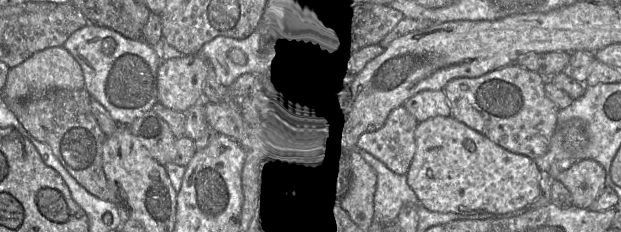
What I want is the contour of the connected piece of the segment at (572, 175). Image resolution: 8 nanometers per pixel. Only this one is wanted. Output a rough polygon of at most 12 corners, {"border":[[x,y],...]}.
{"border":[[582,159],[557,180],[574,206],[589,208],[603,193],[601,164]]}

